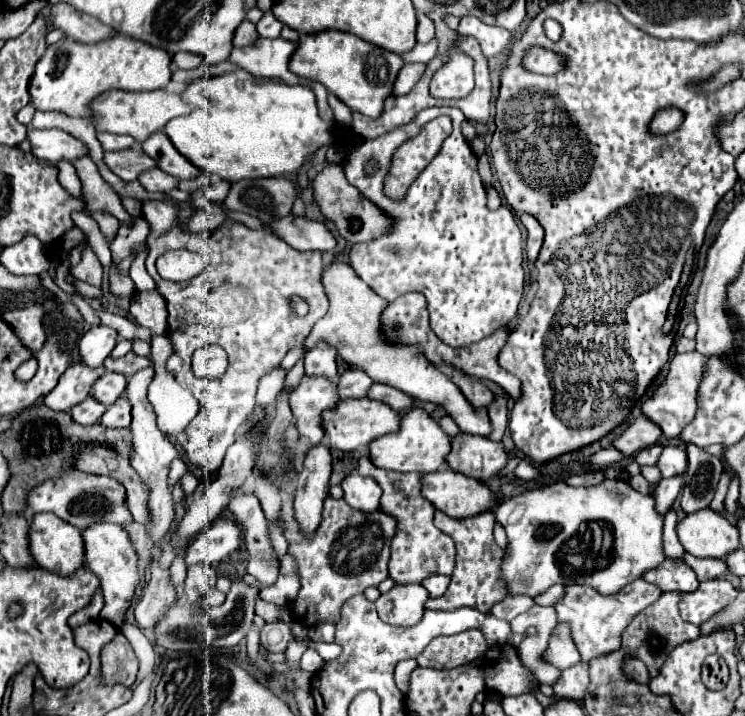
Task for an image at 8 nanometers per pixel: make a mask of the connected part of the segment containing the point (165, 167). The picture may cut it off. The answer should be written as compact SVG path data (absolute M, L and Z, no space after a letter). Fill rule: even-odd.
M162 131L146 139L146 143L142 143L142 149L146 151L146 155L150 155L158 163L162 171L166 171L176 179L196 179L202 173L194 163L190 163L186 157L182 157L174 149L170 139Z

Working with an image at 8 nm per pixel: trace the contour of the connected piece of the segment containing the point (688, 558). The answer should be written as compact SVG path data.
M684 553L684 561L696 571L698 581L718 579L726 573L726 563L722 559L698 559L690 553Z

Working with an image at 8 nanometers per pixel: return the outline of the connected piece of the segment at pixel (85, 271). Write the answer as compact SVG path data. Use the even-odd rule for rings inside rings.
M88 243L82 249L82 261L72 269L72 275L84 283L90 283L96 287L102 285L102 265Z

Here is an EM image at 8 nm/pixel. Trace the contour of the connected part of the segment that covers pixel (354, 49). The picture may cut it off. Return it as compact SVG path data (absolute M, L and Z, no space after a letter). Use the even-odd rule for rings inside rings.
M328 29L320 33L306 33L298 39L296 51L288 63L288 69L298 77L322 83L332 95L346 103L352 111L368 117L378 117L384 99L392 93L394 79L402 67L402 59L382 47L376 47L360 37L344 31Z

